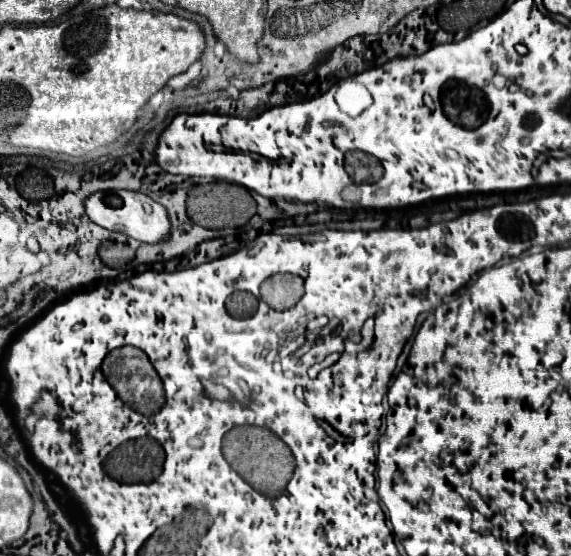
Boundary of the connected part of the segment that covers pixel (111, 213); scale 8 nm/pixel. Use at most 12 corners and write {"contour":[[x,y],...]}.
{"contour":[[94,192],[88,218],[140,242],[170,232],[164,206],[142,192]]}

